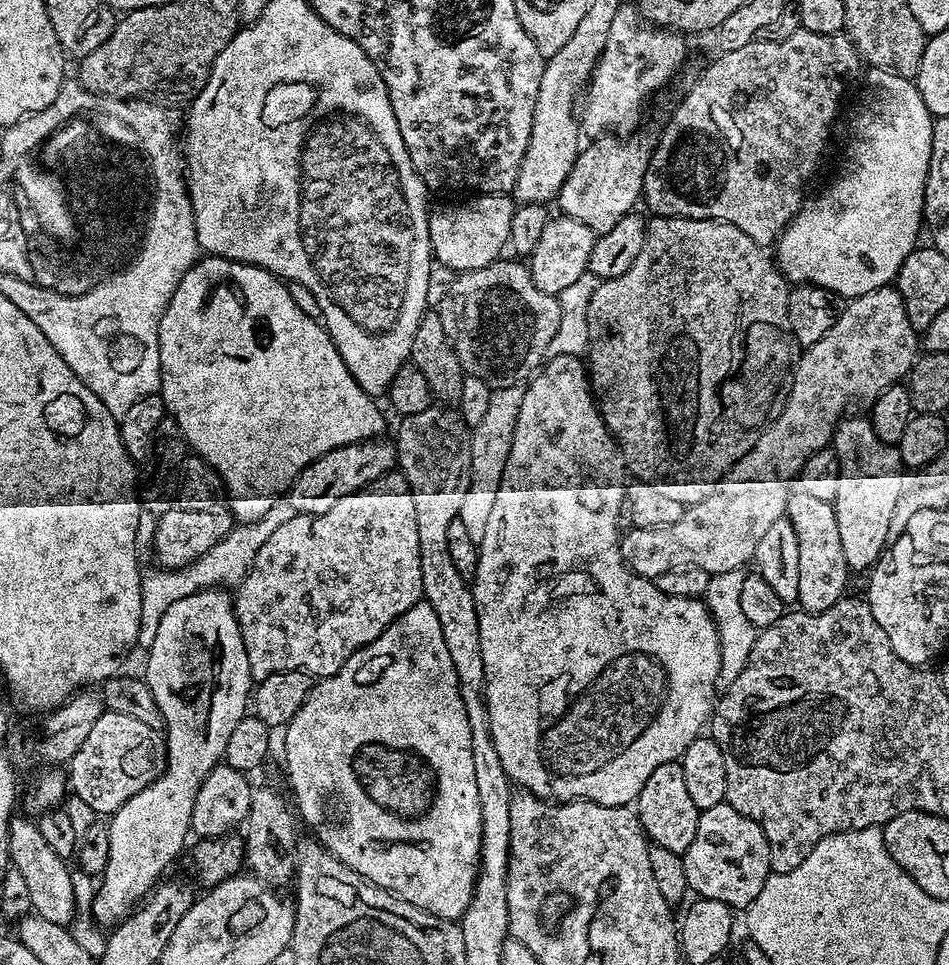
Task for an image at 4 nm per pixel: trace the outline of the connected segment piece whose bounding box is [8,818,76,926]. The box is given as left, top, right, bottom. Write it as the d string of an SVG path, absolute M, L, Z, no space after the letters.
M13 819L10 826L10 861L11 867L26 882L28 897L32 903L32 912L46 918L46 922L54 922L65 926L71 925L76 916L76 888L72 885L72 876L68 873L65 857L54 854L50 846L46 846L46 838L42 838L39 823L28 820Z

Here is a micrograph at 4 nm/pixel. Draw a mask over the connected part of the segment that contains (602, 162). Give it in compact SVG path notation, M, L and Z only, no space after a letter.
M601 134L591 141L589 146L581 147L580 156L574 162L570 174L566 174L566 182L562 182L562 190L558 197L559 211L565 216L574 218L594 233L611 230L623 216L629 215L632 208L641 199L644 191L644 175L648 169L648 158L650 155L649 145L639 144L632 140L629 144L616 144L615 135Z

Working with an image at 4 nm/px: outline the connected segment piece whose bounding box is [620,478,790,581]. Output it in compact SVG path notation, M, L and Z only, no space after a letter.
M780 478L745 481L730 492L717 491L702 502L687 505L682 518L670 522L670 526L627 529L620 538L620 553L625 566L650 581L678 566L699 566L709 574L743 569L744 563L753 559L765 531L774 522L785 519L790 488L784 484L787 483Z

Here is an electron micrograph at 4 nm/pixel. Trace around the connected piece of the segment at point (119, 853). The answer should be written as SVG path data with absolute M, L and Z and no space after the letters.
M219 587L205 588L202 592L195 592L174 602L174 606L162 614L158 622L158 634L154 634L154 642L146 650L148 669L142 672L142 676L148 681L154 702L158 702L158 710L162 710L163 731L168 745L168 767L155 782L134 794L134 798L127 800L118 811L111 813L107 821L110 858L99 881L100 893L92 900L92 916L100 924L119 924L137 907L141 898L151 893L163 877L160 875L183 850L184 839L190 836L190 814L194 810L198 786L202 786L206 774L210 774L210 770L223 761L230 733L249 711L254 681L250 674L250 662L246 658L246 646L242 642L242 630L236 621L233 597L224 592L227 591Z

